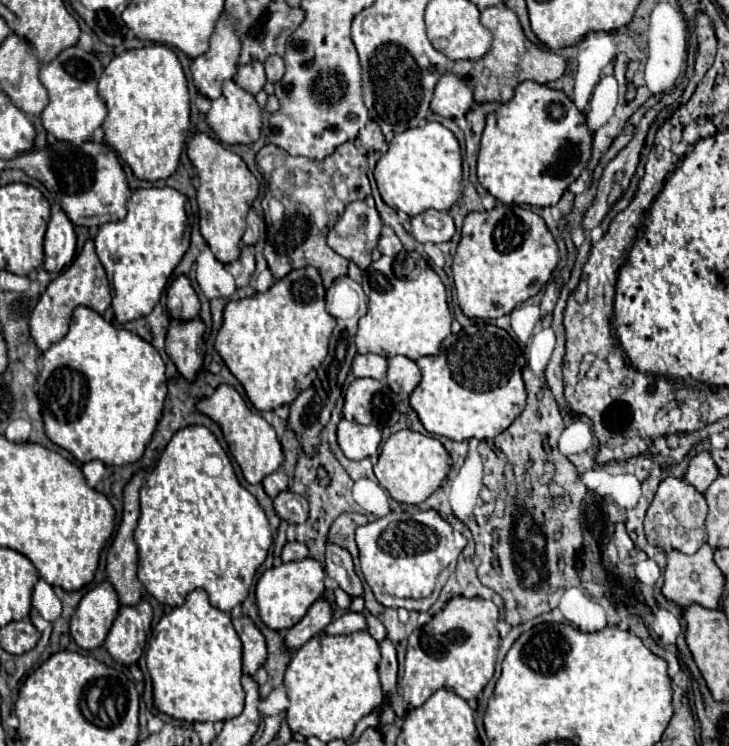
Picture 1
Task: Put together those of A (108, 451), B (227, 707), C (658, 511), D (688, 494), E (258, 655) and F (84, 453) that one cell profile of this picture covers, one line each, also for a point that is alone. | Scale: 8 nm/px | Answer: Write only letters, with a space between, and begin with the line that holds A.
A F
B
C D
E

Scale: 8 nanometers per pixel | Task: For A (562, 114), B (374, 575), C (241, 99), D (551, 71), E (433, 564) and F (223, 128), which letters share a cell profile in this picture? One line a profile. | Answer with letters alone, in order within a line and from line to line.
A
B E
C F
D

